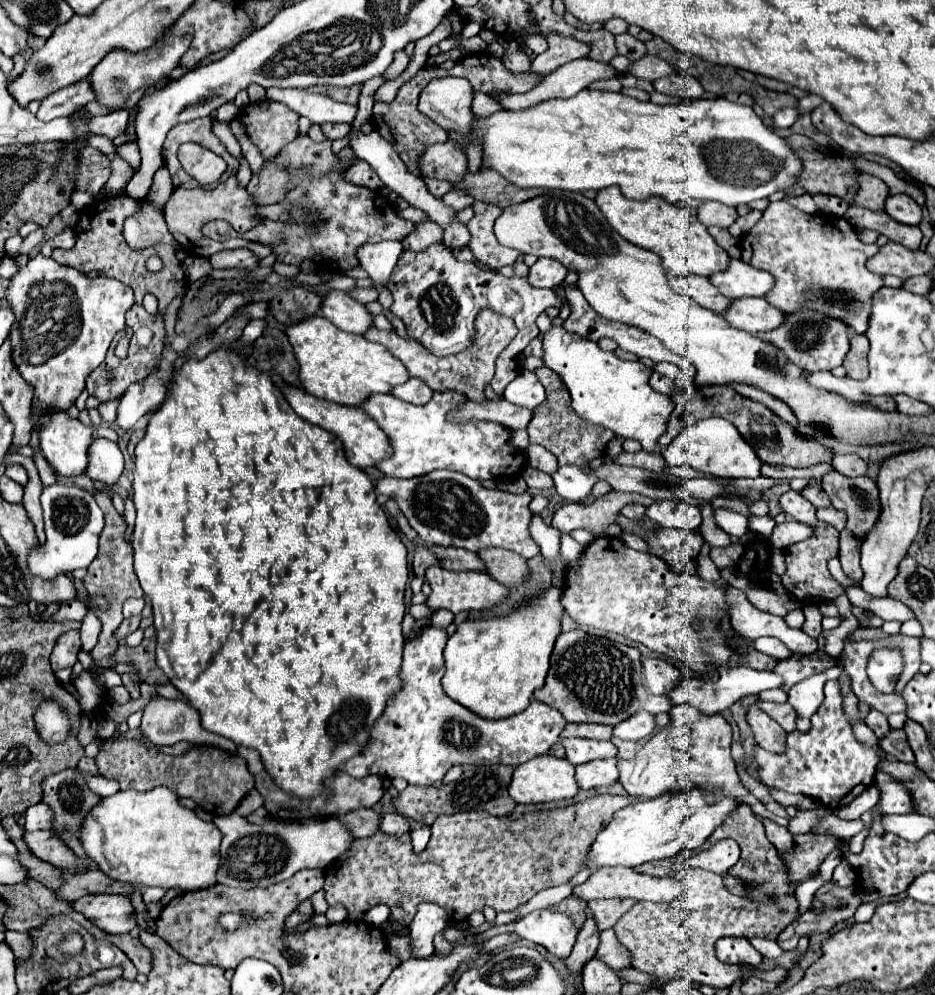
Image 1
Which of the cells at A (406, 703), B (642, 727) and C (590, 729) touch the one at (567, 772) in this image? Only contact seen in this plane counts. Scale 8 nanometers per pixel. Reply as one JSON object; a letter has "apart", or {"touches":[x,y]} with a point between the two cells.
{"A":{"touches":[532,758]},"B":"apart","C":"apart"}

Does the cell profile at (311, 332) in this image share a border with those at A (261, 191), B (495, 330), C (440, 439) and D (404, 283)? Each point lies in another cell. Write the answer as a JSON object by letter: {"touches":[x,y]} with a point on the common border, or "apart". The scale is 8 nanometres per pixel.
{"A":"apart","B":{"touches":[389,352]},"C":{"touches":[372,394]},"D":"apart"}

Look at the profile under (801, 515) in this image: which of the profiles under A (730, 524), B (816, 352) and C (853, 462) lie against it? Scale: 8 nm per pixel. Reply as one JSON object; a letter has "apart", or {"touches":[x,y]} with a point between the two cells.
{"A":"apart","B":"apart","C":"apart"}

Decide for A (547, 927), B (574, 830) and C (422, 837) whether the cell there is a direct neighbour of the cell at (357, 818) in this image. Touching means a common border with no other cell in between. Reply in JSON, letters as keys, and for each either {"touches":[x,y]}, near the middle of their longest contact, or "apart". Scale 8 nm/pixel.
{"A":"apart","B":{"touches":[368,836]},"C":"apart"}

